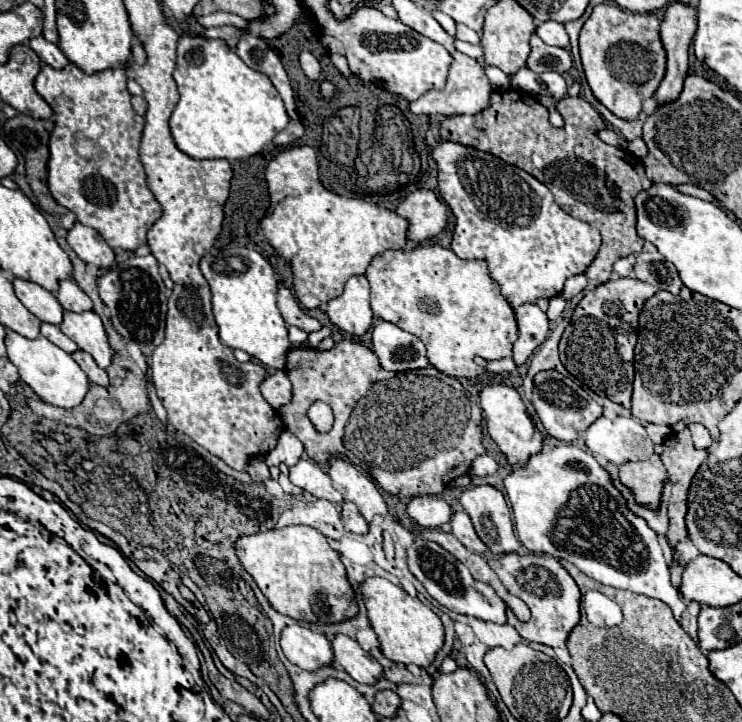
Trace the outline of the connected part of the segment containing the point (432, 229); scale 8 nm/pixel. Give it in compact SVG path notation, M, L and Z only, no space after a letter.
M418 189L410 193L400 207L396 207L396 213L408 221L408 239L414 243L424 243L446 227L448 207L436 193Z

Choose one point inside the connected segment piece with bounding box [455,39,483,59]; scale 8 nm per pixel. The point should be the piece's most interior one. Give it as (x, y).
(471, 50)

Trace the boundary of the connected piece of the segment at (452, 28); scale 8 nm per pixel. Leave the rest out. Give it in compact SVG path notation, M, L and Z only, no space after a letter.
M432 11L432 17L442 25L442 29L444 31L448 31L450 35L454 35L456 33L456 23L454 23L454 19L452 17L448 17L446 13L442 13L442 11Z

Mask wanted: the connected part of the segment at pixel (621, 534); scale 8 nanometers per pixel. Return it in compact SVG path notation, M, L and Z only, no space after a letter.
M558 445L550 453L536 453L524 467L516 467L508 477L504 477L504 491L514 513L516 535L530 553L544 553L570 561L602 585L660 599L672 609L674 617L680 619L686 603L680 599L678 589L670 581L670 569L662 553L660 537L646 525L644 519L636 517L626 507L626 499L610 483L608 473L590 453L578 449L576 445Z

